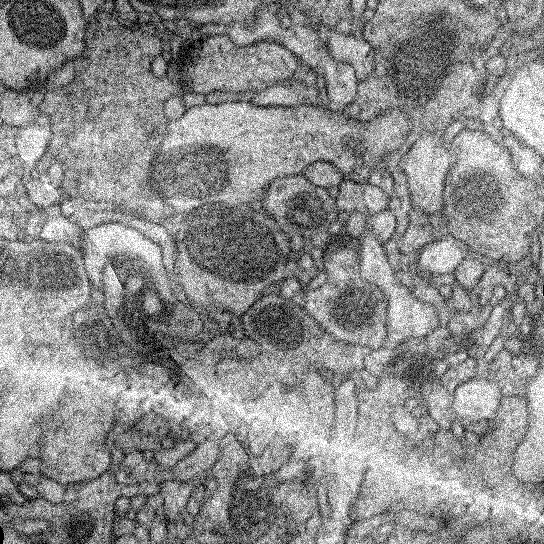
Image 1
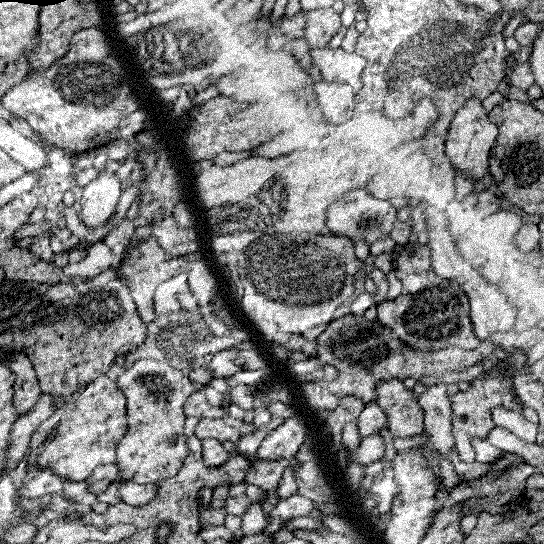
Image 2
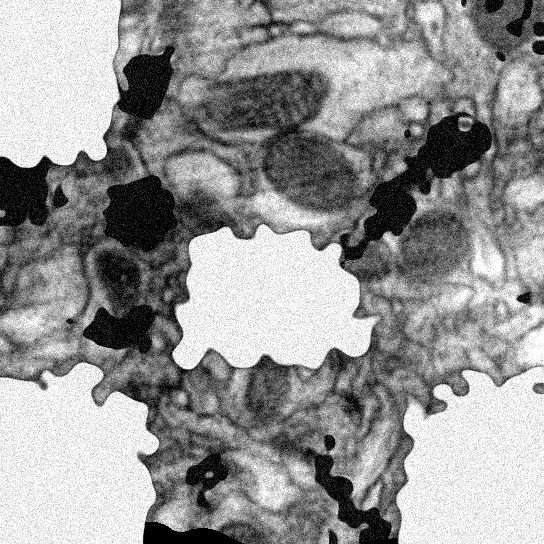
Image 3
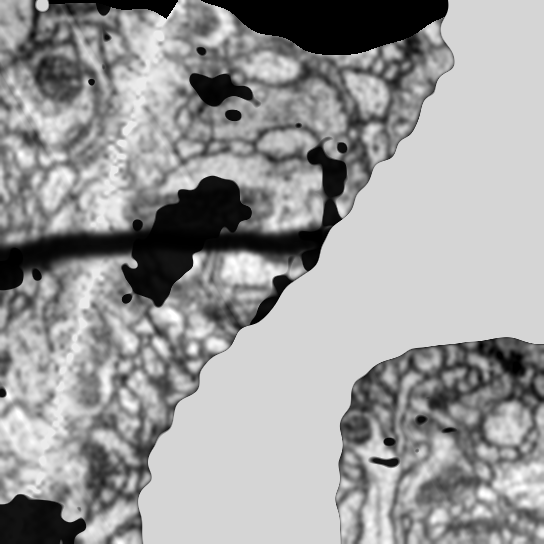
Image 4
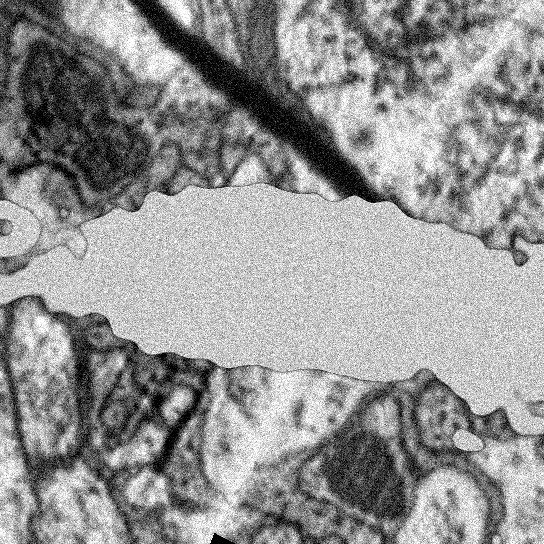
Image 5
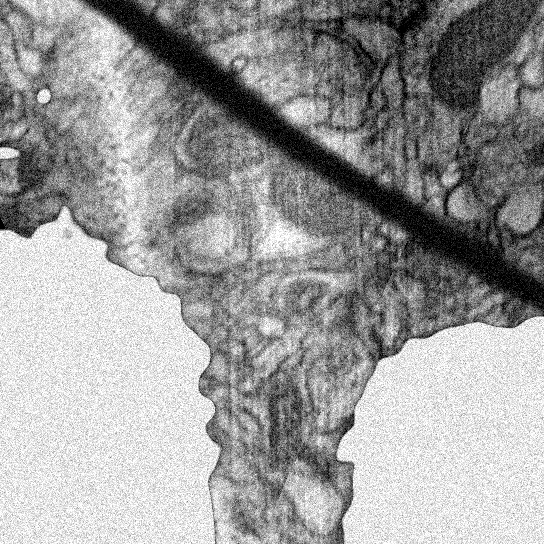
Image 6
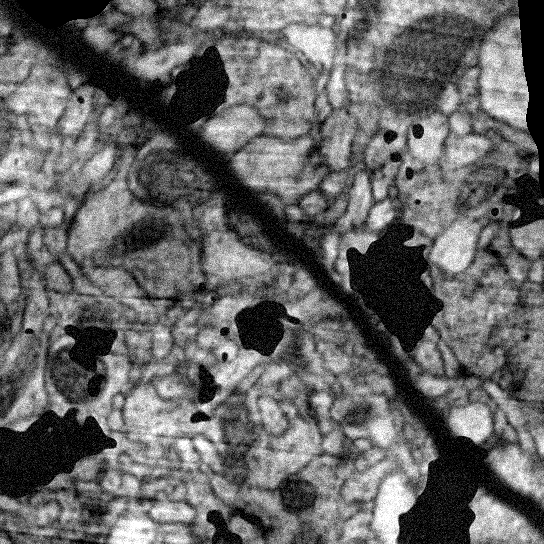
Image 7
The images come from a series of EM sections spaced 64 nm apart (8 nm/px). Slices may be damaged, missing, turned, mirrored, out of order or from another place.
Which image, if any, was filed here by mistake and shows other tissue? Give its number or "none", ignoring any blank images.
5

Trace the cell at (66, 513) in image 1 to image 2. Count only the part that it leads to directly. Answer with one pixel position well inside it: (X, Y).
(168, 527)

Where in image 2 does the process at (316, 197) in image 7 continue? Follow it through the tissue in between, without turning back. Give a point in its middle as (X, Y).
(359, 217)

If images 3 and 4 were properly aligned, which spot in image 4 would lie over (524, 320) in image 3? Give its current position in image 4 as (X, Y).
(496, 390)

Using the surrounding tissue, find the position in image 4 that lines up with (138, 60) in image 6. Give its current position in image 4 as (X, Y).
(83, 149)

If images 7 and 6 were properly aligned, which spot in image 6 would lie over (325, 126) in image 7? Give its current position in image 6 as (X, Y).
(380, 118)

